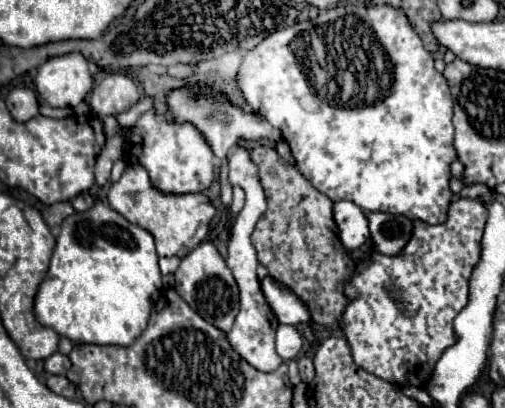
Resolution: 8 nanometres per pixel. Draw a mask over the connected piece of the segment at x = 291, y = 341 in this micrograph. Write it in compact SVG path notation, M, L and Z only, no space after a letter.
M281 324L281 326L277 328L275 348L277 348L277 354L279 354L283 360L291 360L291 358L295 358L295 356L301 352L301 348L303 348L303 336L297 332L295 326Z

